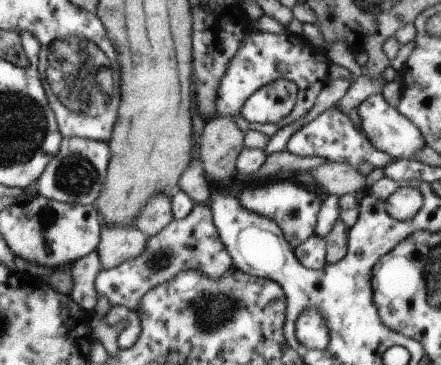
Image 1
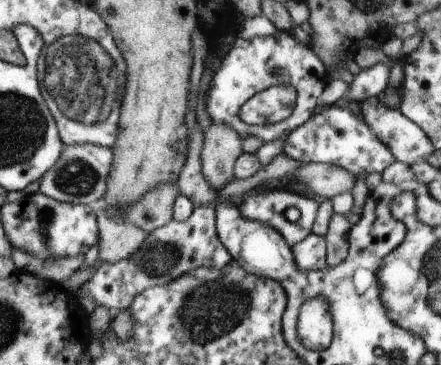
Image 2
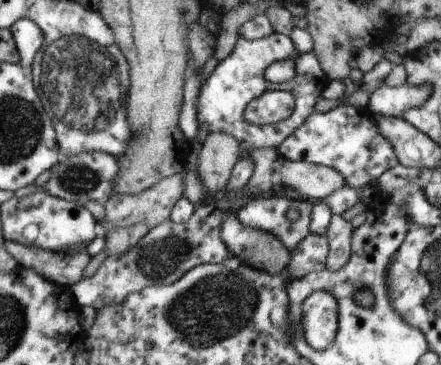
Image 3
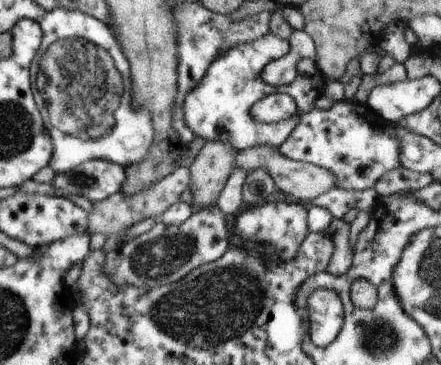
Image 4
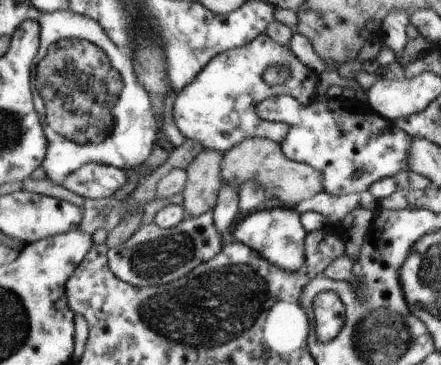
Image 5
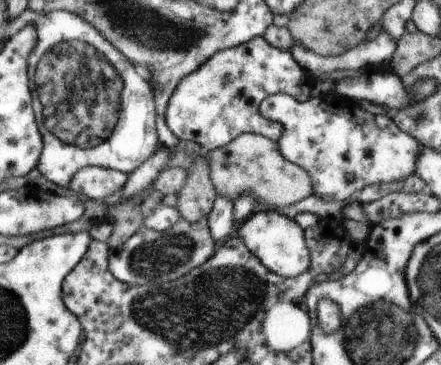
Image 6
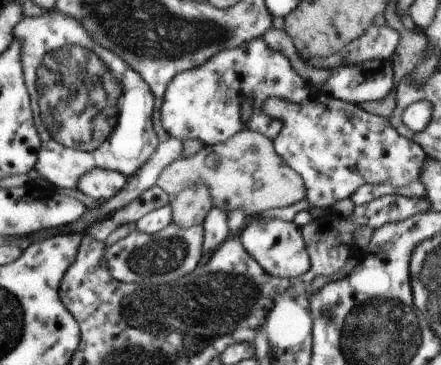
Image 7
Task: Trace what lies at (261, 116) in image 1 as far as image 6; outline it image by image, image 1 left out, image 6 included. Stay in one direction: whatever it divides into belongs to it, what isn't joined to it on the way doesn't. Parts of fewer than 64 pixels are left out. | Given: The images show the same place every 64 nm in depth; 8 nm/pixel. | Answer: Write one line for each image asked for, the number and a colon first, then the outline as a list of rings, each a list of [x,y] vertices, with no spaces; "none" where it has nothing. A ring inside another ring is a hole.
2: [[[291,84],[271,86],[251,96],[241,108],[239,118],[249,126],[269,126],[291,116],[297,92]]]
3: [[[269,90],[245,106],[243,118],[247,124],[271,126],[289,118],[293,110],[295,110],[295,98],[291,92]]]
4: [[[267,94],[261,100],[257,100],[251,110],[251,118],[261,124],[277,124],[289,118],[299,116],[299,122],[291,136],[277,148],[285,158],[295,162],[307,162],[319,168],[329,170],[337,178],[335,188],[343,190],[369,190],[379,182],[383,174],[387,174],[393,168],[399,168],[399,142],[391,130],[391,124],[387,124],[379,114],[375,114],[367,104],[353,104],[351,100],[343,100],[333,104],[331,110],[311,110],[307,114],[297,114],[297,102],[289,94]]]
5: [[[269,96],[255,106],[255,114],[265,122],[289,124],[289,132],[281,142],[281,152],[285,158],[309,164],[313,170],[321,172],[321,192],[333,196],[363,194],[371,184],[407,170],[407,148],[411,146],[411,136],[369,106],[343,96],[327,98],[325,104],[311,102],[309,106],[301,106],[293,96]]]
6: [[[275,94],[267,96],[261,106],[259,114],[269,122],[283,124],[283,134],[277,140],[281,156],[297,166],[301,166],[313,180],[313,196],[321,200],[337,200],[347,202],[351,196],[357,196],[365,186],[371,184],[385,184],[385,182],[399,182],[409,178],[415,172],[415,158],[419,156],[419,142],[409,134],[401,132],[395,122],[387,116],[373,116],[357,106],[357,102],[347,102],[343,96],[325,94],[319,98],[309,98],[307,102],[297,102],[293,96]]]

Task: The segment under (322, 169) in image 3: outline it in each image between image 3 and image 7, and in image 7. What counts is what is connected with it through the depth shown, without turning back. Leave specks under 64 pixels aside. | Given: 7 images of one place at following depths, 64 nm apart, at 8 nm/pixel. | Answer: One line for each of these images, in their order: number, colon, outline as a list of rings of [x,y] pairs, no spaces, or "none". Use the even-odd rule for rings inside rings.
4: [[[257,146],[257,148],[247,148],[247,150],[237,152],[235,166],[245,168],[247,172],[253,172],[255,168],[267,168],[267,172],[271,174],[277,190],[287,194],[287,198],[295,198],[297,204],[305,204],[305,206],[309,206],[309,202],[313,202],[317,196],[323,196],[323,194],[327,194],[329,190],[333,190],[337,186],[335,184],[337,178],[329,170],[307,164],[307,162],[289,160],[277,148],[271,148],[271,146]]]
5: [[[245,140],[239,146],[223,152],[223,166],[221,176],[225,184],[241,186],[247,180],[257,180],[267,192],[273,194],[275,200],[279,200],[279,206],[283,208],[295,208],[303,200],[311,200],[315,194],[323,190],[323,178],[321,172],[313,170],[309,164],[299,164],[283,156],[281,144],[271,140]]]
6: [[[241,134],[227,146],[207,154],[211,182],[215,186],[217,196],[225,196],[235,202],[241,194],[253,194],[261,210],[283,210],[285,206],[293,206],[313,194],[311,176],[301,166],[285,160],[281,156],[279,144],[265,136]]]
7: [[[243,130],[237,132],[235,136],[231,136],[227,142],[217,144],[217,146],[203,146],[195,156],[189,158],[179,158],[175,162],[171,162],[159,176],[155,182],[165,194],[169,194],[169,198],[173,200],[181,190],[189,188],[189,186],[207,186],[209,194],[213,198],[213,208],[221,208],[227,212],[233,212],[235,208],[243,208],[247,218],[259,216],[267,210],[275,210],[275,208],[285,208],[285,206],[293,206],[297,202],[301,202],[305,198],[305,182],[301,180],[301,176],[275,152],[273,142],[269,138],[265,138],[263,134],[257,134],[253,130]]]

